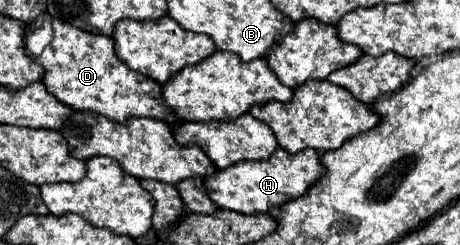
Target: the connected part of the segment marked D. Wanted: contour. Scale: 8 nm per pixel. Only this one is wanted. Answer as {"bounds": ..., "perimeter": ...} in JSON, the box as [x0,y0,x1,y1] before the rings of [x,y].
{"bounds":[36,20,180,126],"perimeter":[[[52,20],[54,38],[36,62],[44,68],[42,84],[62,104],[76,110],[90,110],[116,122],[126,122],[132,116],[158,118],[170,126],[180,120],[164,106],[160,84],[140,72],[130,70],[114,52],[114,40],[102,34],[82,32],[62,20]]]}

